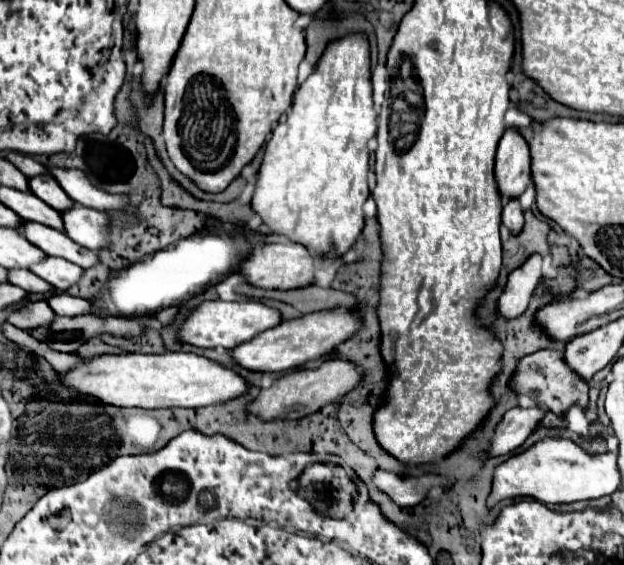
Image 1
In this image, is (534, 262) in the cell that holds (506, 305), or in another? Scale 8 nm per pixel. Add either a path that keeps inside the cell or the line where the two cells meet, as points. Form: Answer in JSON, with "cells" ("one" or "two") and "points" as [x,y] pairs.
{"cells":"one","points":[[524,286]]}

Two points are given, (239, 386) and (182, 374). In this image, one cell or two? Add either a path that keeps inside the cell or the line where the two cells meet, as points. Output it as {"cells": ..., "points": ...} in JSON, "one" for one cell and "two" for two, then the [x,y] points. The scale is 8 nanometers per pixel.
{"cells":"one","points":[[210,378]]}

